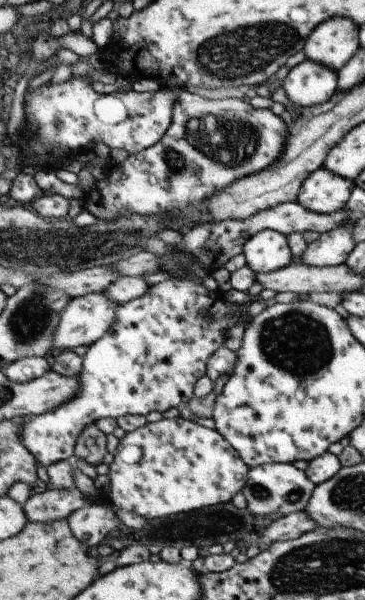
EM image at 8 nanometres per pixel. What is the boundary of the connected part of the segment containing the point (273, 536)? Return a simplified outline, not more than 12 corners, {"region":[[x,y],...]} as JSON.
{"region":[[305,511],[272,522],[260,540],[293,540],[316,528]]}

